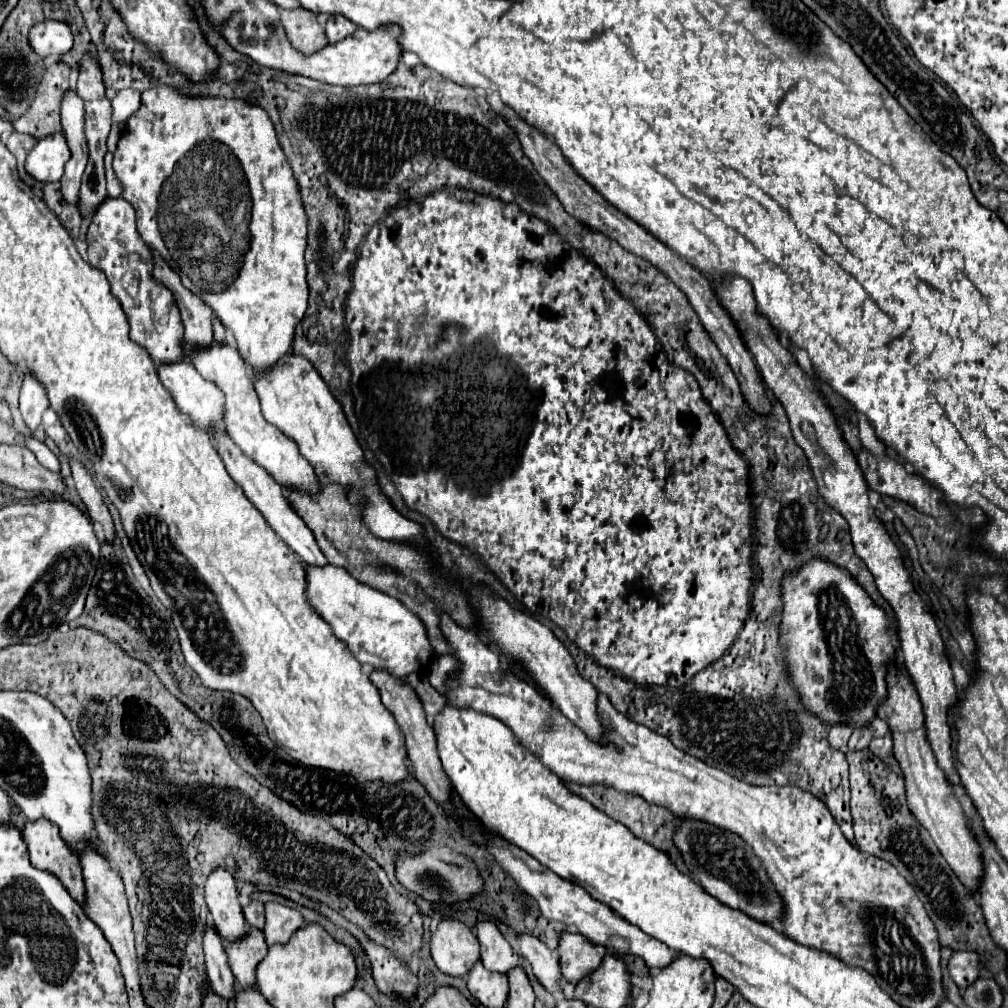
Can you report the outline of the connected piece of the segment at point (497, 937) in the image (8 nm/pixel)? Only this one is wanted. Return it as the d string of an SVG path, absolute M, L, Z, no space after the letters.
M478 922L476 938L482 946L482 964L490 972L508 974L512 968L520 964L520 956L514 954L508 940L498 932L492 922Z

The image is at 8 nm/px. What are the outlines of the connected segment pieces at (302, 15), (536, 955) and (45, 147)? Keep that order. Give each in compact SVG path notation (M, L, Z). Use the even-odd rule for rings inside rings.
M280 10L280 16L296 50L314 52L316 48L324 48L324 44L328 44L324 28L318 24L314 14L302 10Z
M518 936L518 952L524 956L536 980L550 992L550 994L560 994L564 988L564 976L560 972L558 960L552 956L552 952L534 936Z
M52 134L36 142L26 158L26 172L38 182L58 182L64 174L64 164L70 158L70 148L62 134Z

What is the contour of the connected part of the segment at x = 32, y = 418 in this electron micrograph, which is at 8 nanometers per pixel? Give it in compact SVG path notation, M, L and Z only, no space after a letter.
M24 374L22 388L20 388L20 412L24 422L30 426L30 430L36 430L44 410L50 406L44 386L30 374Z

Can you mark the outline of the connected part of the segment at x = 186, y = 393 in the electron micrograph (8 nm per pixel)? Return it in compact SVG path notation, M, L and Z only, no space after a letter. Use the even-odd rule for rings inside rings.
M188 362L160 364L158 366L158 378L164 384L164 388L174 396L174 402L178 404L178 408L184 414L188 414L190 420L200 430L206 430L210 434L212 428L224 428L224 396L216 388L216 384L212 384L210 380L204 380L196 372L196 368L192 368L192 364L188 364Z

